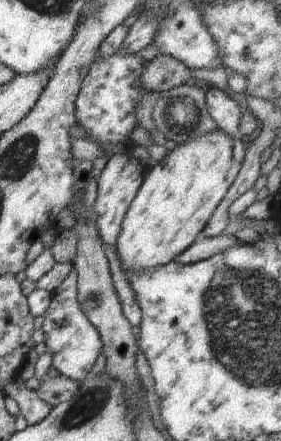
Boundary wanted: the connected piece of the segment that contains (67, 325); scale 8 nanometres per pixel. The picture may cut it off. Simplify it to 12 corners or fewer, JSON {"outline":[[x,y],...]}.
{"outline":[[78,274],[44,314],[52,367],[82,383],[102,353],[78,302]]}

